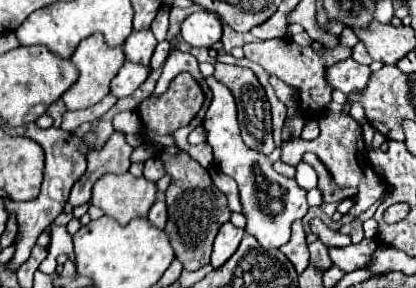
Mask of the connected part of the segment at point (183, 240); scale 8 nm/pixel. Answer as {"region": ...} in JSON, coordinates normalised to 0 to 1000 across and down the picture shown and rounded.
{"region":[[[387,510],[392,524],[382,524],[377,538],[387,545],[397,594],[411,608],[411,642],[401,656],[401,781],[397,781],[397,809],[411,830],[421,892],[440,913],[440,927],[450,941],[474,941],[488,920],[502,920],[507,906],[507,858],[512,858],[512,830],[526,802],[526,788],[550,767],[555,726],[546,719],[546,691],[541,677],[517,656],[517,642],[507,635],[502,594],[488,587],[474,559],[464,559],[454,545],[454,531],[430,524],[416,545],[406,545],[406,531],[397,531],[397,510]]]}

